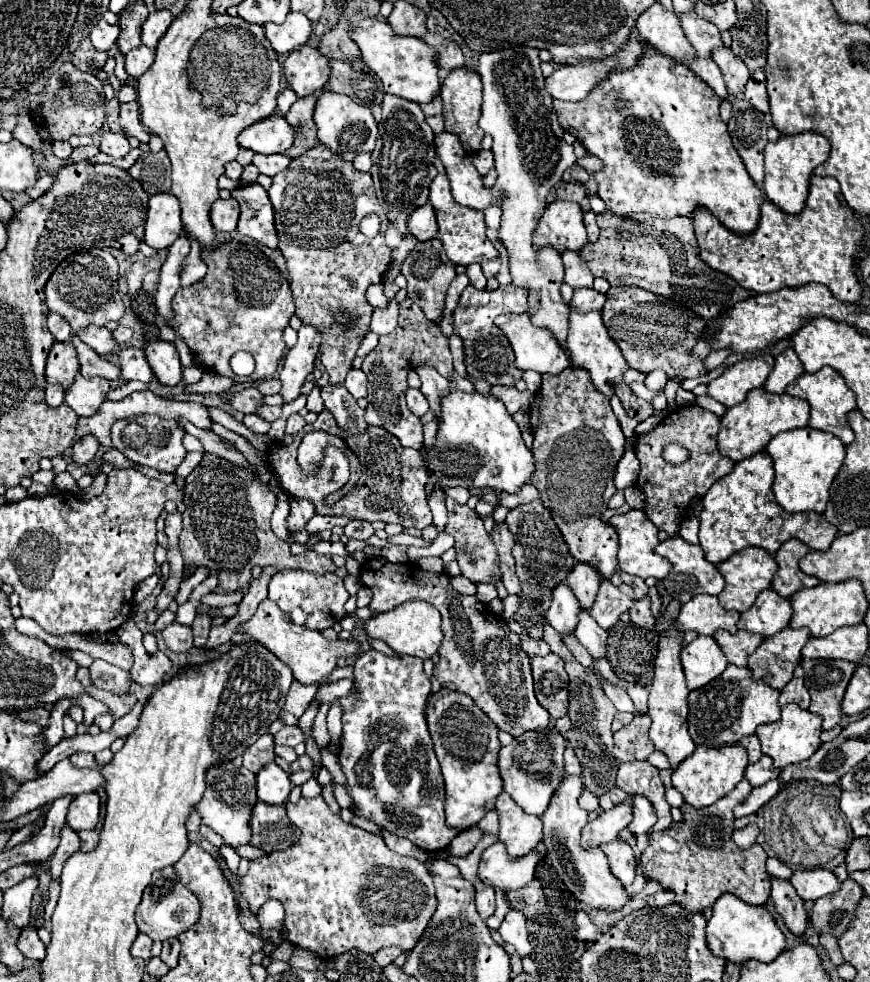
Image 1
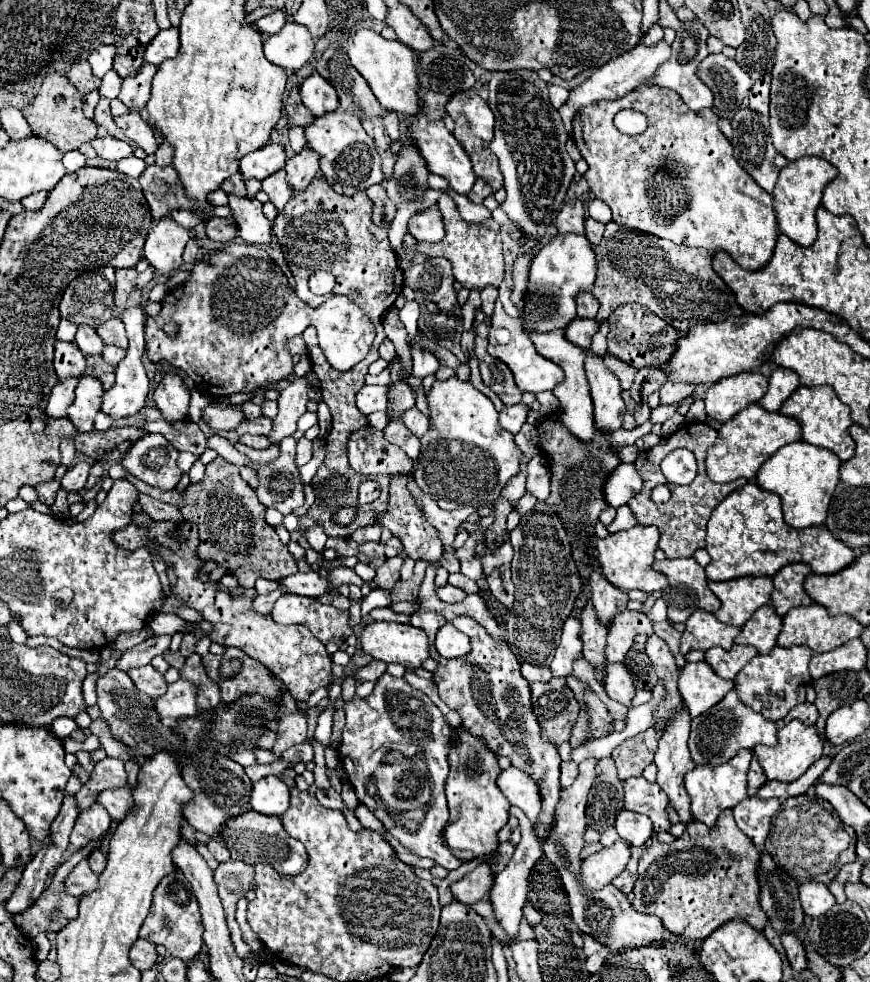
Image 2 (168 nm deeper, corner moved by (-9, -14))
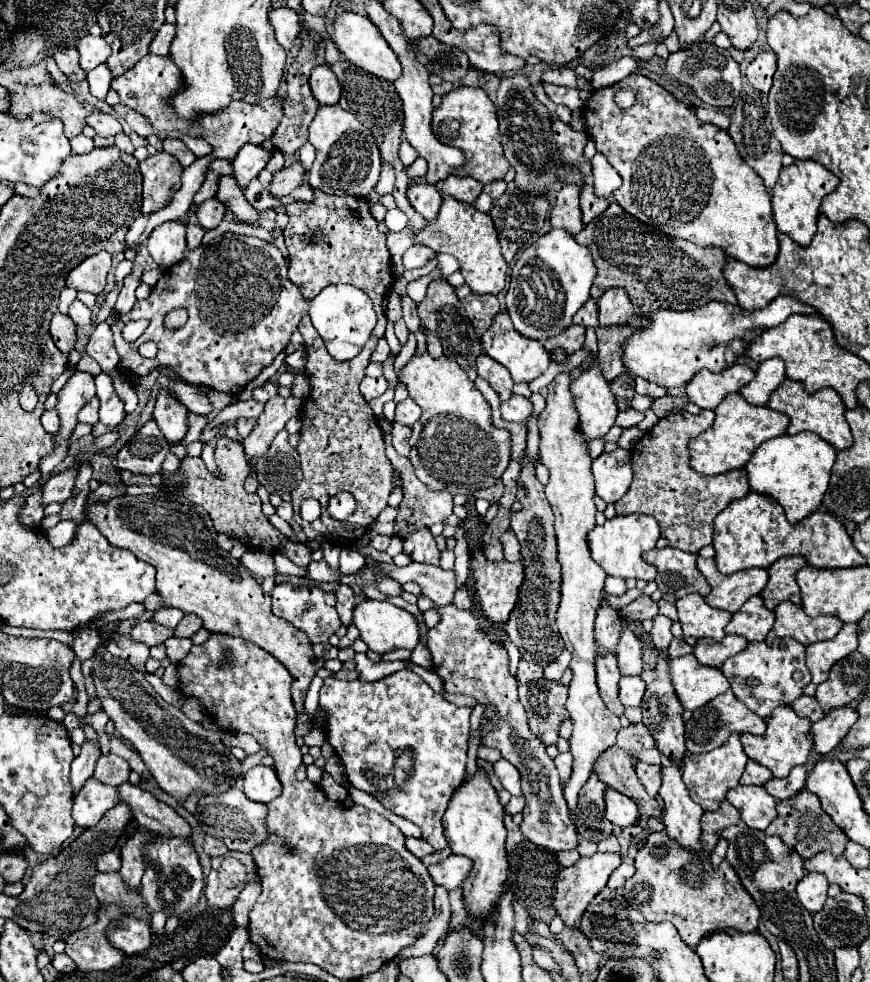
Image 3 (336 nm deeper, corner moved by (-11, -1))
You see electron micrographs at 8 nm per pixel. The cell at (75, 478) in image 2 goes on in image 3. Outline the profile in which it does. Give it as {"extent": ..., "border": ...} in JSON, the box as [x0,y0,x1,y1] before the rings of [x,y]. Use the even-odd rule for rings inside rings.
{"extent":[41,471,75,507],"border":[[[61,471],[59,475],[53,475],[45,481],[43,489],[41,489],[41,497],[43,497],[43,507],[51,505],[51,503],[63,503],[71,497],[73,491],[73,481],[75,481],[75,473],[71,471]]]}

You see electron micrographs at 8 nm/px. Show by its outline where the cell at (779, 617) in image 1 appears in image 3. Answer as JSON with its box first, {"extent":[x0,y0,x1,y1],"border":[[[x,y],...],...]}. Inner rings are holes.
{"extent":[727,597,775,641],"border":[[[751,597],[729,621],[727,633],[729,635],[743,635],[747,641],[763,641],[769,629],[775,623],[773,611],[769,611],[763,603],[761,597]]]}

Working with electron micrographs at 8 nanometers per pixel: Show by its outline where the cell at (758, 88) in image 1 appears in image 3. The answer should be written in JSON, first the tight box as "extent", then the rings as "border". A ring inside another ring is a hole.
{"extent":[745,51,777,93],"border":[[[761,51],[755,55],[755,59],[747,65],[745,77],[747,81],[759,89],[761,93],[769,93],[771,89],[771,79],[777,69],[777,57],[773,51]]]}

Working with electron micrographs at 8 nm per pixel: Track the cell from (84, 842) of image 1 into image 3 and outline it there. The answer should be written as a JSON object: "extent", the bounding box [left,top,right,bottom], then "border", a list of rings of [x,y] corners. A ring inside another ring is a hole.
{"extent":[97,851,121,873],"border":[[[109,851],[109,853],[103,853],[99,859],[97,859],[97,871],[101,873],[107,873],[107,871],[119,871],[121,869],[121,861],[119,861],[119,855]]]}

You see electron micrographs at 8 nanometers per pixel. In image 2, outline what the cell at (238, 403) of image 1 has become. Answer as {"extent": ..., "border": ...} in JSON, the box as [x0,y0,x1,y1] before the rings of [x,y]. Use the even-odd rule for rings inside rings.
{"extent":[203,402,245,430],"border":[[[213,402],[205,408],[203,420],[215,430],[235,430],[245,420],[245,414],[239,406]]]}

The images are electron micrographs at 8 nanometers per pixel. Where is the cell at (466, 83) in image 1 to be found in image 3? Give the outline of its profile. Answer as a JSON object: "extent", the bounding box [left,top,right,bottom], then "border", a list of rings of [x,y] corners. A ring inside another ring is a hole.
{"extent":[431,87,509,185],"border":[[[457,87],[447,95],[443,95],[441,105],[433,111],[431,125],[433,125],[433,133],[437,133],[437,139],[441,143],[453,145],[465,153],[465,165],[461,165],[459,171],[453,171],[453,175],[473,177],[483,185],[505,177],[509,169],[509,161],[505,159],[501,147],[501,135],[497,129],[497,111],[483,89]]]}

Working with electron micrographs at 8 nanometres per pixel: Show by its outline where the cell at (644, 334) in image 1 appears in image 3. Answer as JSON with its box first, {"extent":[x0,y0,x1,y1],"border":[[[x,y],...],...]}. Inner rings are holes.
{"extent":[597,289,647,331],"border":[[[607,289],[597,299],[597,309],[599,309],[599,325],[611,327],[611,325],[625,325],[629,323],[633,331],[643,329],[647,321],[635,313],[635,305],[629,301],[627,293],[623,289]]]}

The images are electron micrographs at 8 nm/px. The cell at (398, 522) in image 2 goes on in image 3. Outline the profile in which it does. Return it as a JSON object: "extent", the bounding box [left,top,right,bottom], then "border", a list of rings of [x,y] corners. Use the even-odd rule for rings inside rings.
{"extent":[403,529,439,565],"border":[[[419,529],[405,537],[403,551],[411,557],[415,563],[427,563],[427,565],[439,565],[439,549],[435,545],[433,535],[427,529]]]}

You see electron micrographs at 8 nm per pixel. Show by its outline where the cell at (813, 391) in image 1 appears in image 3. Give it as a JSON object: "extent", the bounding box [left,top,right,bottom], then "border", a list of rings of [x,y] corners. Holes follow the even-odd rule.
{"extent":[767,379,853,451],"border":[[[785,379],[769,397],[767,401],[767,407],[769,409],[775,409],[783,415],[789,417],[789,427],[787,427],[787,433],[789,435],[795,435],[795,433],[801,433],[801,431],[813,431],[817,433],[821,439],[825,439],[829,445],[833,445],[837,451],[841,449],[847,449],[851,447],[853,443],[853,437],[851,437],[851,429],[845,421],[845,405],[839,397],[837,391],[833,389],[821,389],[817,393],[805,393],[803,391],[803,385],[797,383],[797,381],[791,381],[791,379]]]}

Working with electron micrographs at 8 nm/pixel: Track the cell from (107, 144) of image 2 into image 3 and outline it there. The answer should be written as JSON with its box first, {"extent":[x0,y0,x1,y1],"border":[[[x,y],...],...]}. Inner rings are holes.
{"extent":[87,111,121,137],"border":[[[93,111],[91,115],[87,115],[87,125],[93,127],[97,131],[97,135],[101,135],[101,137],[121,133],[121,123],[115,117],[101,113],[101,111]]]}

